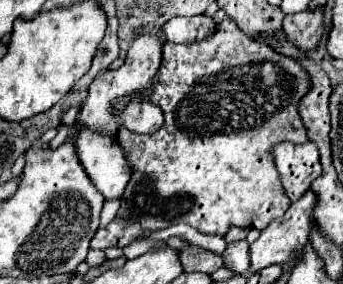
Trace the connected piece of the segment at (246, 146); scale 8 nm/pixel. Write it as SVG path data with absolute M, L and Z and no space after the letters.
M225 17L217 27L215 27L215 33L201 39L201 41L193 41L193 43L181 43L181 45L175 45L175 43L167 43L165 45L165 57L161 61L161 69L155 77L155 83L153 83L153 89L151 89L151 101L155 105L159 105L165 113L165 123L163 127L153 133L153 135L139 135L139 133L131 133L129 129L121 127L117 137L119 137L119 143L121 147L125 149L127 153L127 161L129 165L133 167L133 175L131 175L131 181L121 197L121 207L119 207L119 213L117 217L113 219L111 225L99 229L95 233L95 237L91 239L91 249L101 249L105 251L107 247L125 247L137 239L143 239L147 231L159 231L159 229L165 229L169 227L171 223L189 223L191 227L195 227L199 233L205 233L205 235L225 235L231 227L245 227L245 229L265 229L273 219L285 215L287 207L291 205L291 199L287 197L287 193L283 191L283 185L281 185L281 179L279 179L279 173L277 173L277 167L275 167L275 161L271 157L271 149L273 145L281 143L281 141L291 141L291 143L305 143L309 141L307 139L307 129L303 127L301 119L299 119L299 113L297 113L297 105L301 101L301 97L309 91L309 85L311 85L311 79L309 75L303 71L303 67L295 61L295 59L289 59L289 57L283 57L279 53L275 53L269 45L261 43L261 41L255 41L251 37L247 37L243 31L239 31L237 23L231 19L231 17Z

